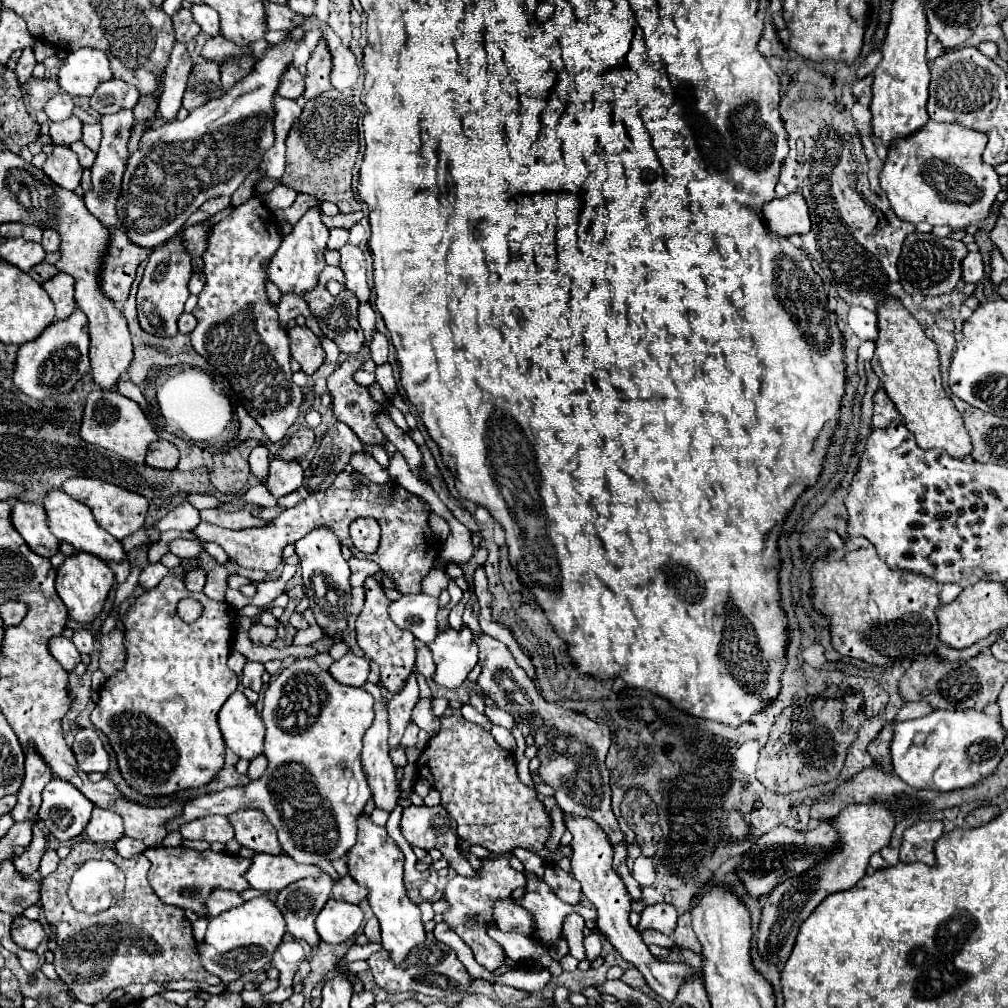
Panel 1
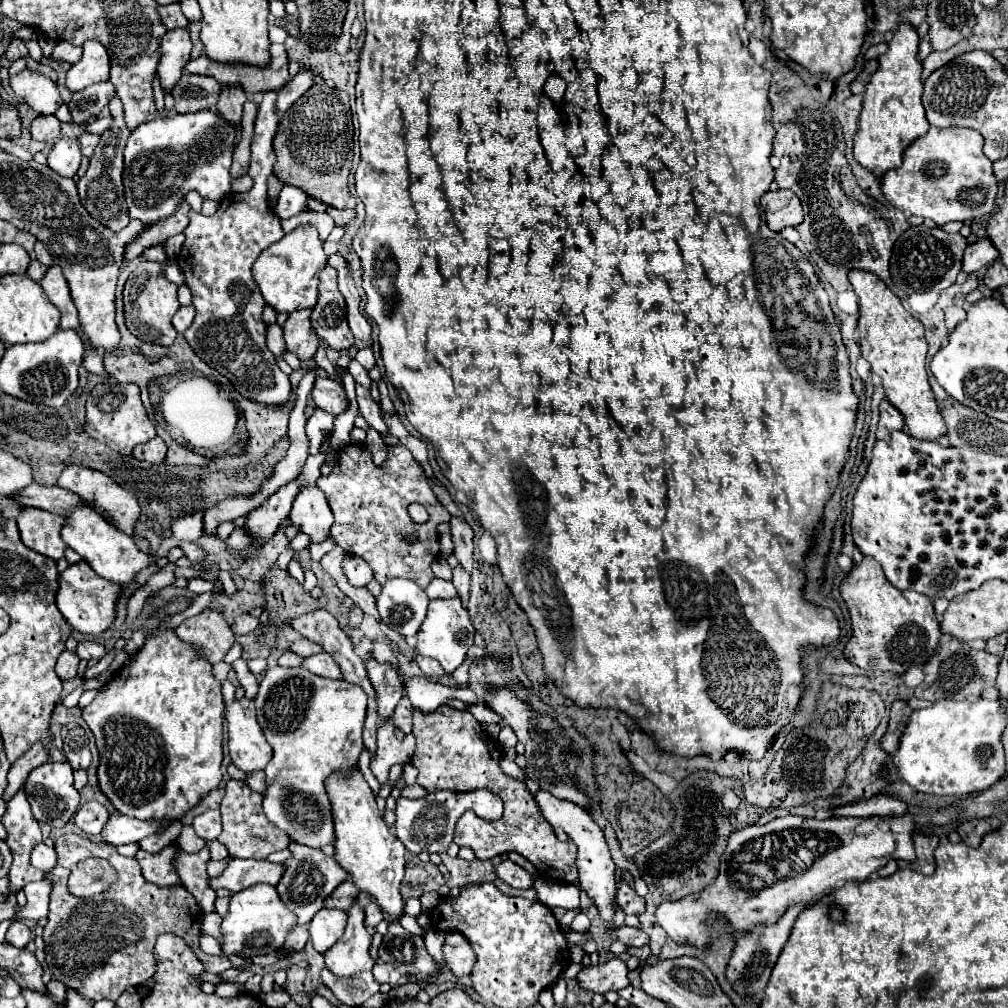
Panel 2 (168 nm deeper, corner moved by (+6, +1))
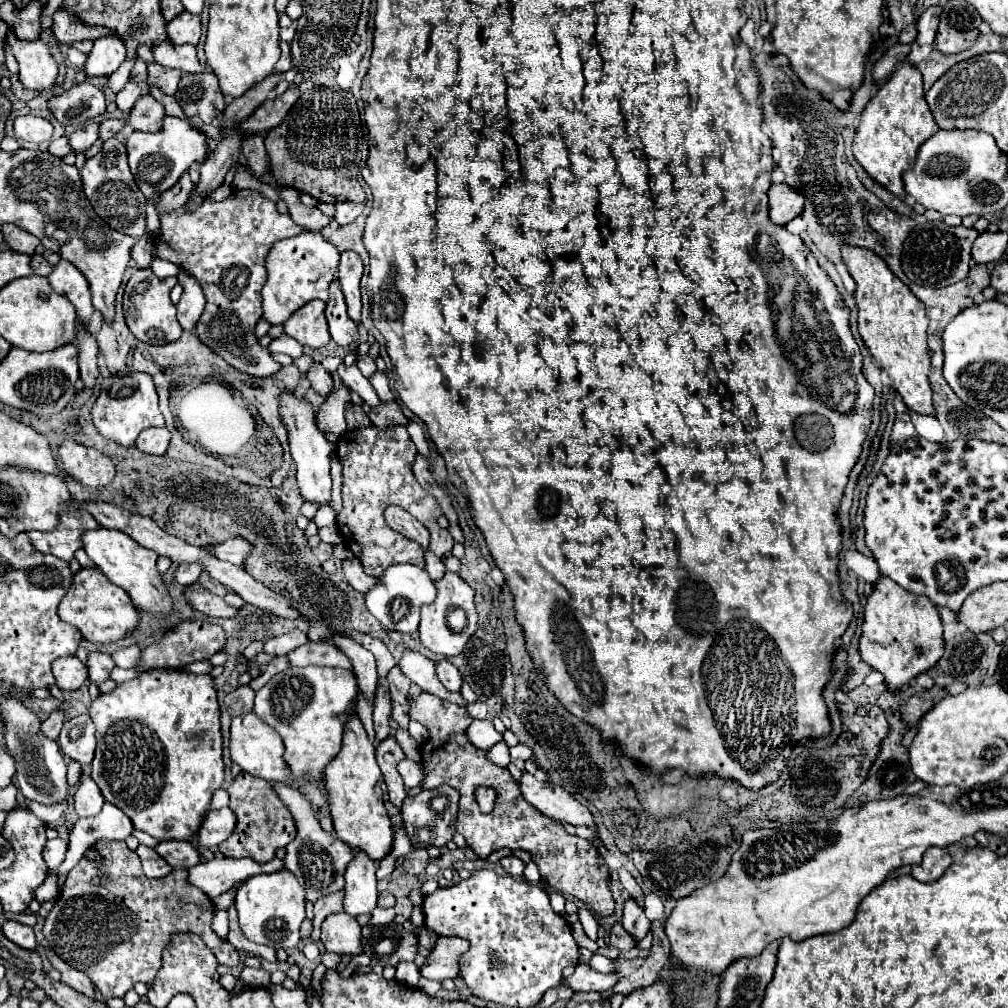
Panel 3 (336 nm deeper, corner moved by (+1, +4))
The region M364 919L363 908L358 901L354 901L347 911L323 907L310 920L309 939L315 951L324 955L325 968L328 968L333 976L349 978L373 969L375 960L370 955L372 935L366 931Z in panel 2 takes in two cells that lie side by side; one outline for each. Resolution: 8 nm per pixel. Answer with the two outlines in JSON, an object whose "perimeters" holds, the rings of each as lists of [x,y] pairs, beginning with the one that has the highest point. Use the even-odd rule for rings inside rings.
{"perimeters":[[[[354,901],[347,913],[348,921],[342,937],[323,954],[325,968],[338,978],[371,971],[375,965],[370,955],[372,935],[365,929],[363,908]]],[[[323,907],[309,923],[309,939],[317,953],[324,954],[342,937],[348,921],[347,911]]]]}

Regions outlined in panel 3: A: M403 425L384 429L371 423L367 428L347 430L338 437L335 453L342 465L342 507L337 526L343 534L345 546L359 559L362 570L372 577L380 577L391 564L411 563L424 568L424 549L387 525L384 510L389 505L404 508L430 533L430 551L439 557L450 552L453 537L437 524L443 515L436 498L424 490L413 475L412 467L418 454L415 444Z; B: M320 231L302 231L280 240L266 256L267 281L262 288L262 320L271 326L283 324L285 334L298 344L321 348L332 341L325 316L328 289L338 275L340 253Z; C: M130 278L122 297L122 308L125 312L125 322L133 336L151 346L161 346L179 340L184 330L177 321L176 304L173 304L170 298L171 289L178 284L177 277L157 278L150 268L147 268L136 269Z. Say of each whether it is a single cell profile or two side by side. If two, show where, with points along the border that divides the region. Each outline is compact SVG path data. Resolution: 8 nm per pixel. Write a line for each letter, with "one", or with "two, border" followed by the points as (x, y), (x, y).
A: one
B: two, border (325, 301), (316, 298), (305, 303), (284, 322), (284, 325)
C: one

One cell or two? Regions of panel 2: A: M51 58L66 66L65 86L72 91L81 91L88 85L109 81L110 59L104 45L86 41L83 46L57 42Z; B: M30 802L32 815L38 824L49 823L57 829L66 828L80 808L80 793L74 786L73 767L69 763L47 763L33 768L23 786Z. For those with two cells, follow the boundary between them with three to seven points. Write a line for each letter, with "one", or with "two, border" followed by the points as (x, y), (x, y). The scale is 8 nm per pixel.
A: two, border (82, 46), (81, 56), (66, 67)
B: one

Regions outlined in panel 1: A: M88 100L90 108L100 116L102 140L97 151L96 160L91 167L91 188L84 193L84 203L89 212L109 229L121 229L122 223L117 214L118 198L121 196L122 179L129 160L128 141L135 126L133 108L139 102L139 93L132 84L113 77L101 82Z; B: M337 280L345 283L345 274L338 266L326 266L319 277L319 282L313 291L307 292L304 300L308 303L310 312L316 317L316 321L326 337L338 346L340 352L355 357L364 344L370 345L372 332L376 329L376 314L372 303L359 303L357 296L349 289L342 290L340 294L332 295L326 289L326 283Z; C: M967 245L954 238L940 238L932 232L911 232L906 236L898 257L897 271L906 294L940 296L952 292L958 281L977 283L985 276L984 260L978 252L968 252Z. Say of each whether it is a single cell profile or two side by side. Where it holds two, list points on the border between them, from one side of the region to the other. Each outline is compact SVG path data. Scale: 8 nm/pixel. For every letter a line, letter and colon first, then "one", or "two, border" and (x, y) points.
A: two, border (132, 109), (123, 108), (101, 116)
B: two, border (359, 303), (357, 307), (357, 323), (363, 332), (365, 343)
C: two, border (969, 253), (961, 261), (961, 279)

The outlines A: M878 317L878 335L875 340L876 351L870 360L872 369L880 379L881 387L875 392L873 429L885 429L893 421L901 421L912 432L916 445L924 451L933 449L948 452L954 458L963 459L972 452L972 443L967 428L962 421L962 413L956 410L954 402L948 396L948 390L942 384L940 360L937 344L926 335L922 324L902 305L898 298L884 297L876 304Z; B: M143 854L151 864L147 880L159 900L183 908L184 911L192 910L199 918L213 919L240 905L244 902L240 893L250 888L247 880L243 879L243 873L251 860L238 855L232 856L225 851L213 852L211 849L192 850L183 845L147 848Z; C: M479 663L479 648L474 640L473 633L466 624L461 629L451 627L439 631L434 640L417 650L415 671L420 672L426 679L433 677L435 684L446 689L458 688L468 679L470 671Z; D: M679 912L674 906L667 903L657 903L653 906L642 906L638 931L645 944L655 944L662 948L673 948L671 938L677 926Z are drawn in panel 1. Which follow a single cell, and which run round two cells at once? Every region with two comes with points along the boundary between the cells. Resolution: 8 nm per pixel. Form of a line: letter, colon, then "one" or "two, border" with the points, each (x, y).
A: two, border (881, 387), (891, 399), (900, 419)
B: two, border (239, 893), (234, 889), (217, 887), (206, 898), (204, 903), (205, 915), (207, 917)
C: two, border (427, 645), (435, 664), (433, 676)
D: two, border (641, 932), (644, 929), (650, 928), (670, 935)

